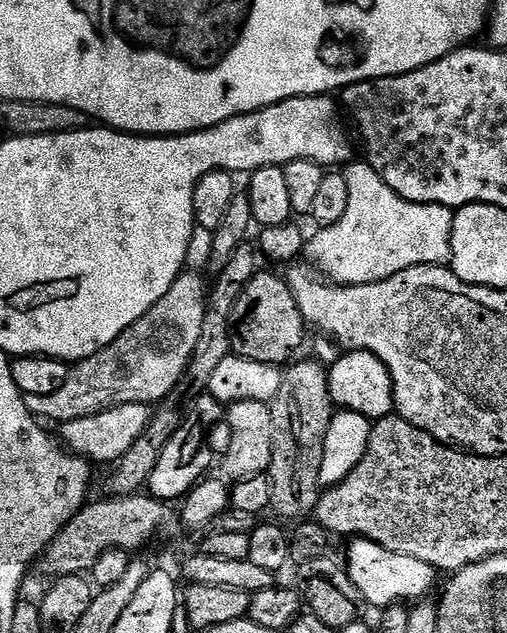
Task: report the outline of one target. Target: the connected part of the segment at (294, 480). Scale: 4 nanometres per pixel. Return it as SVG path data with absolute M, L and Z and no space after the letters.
M301 360L290 363L284 369L279 394L271 401L271 422L273 423L273 457L269 463L269 485L271 486L270 509L282 516L280 519L301 522L305 516L317 507L319 489L319 466L323 462L323 441L327 438L327 426L335 411L333 399L329 397L329 373L320 368L313 360Z

